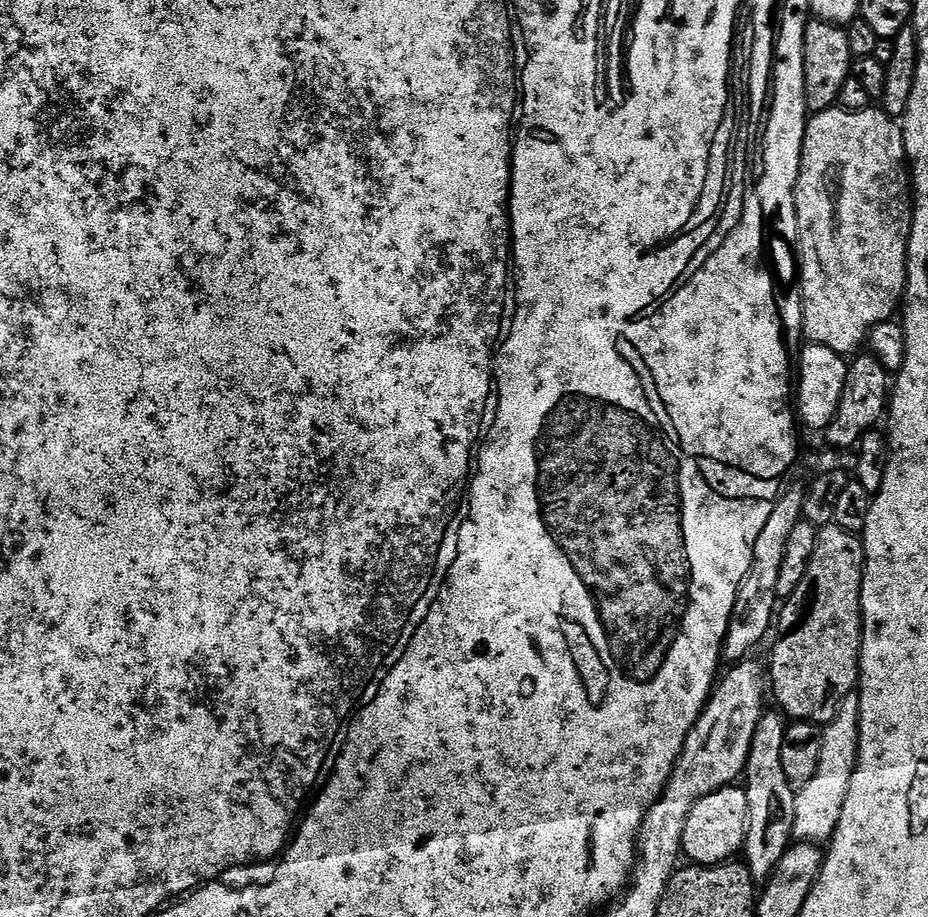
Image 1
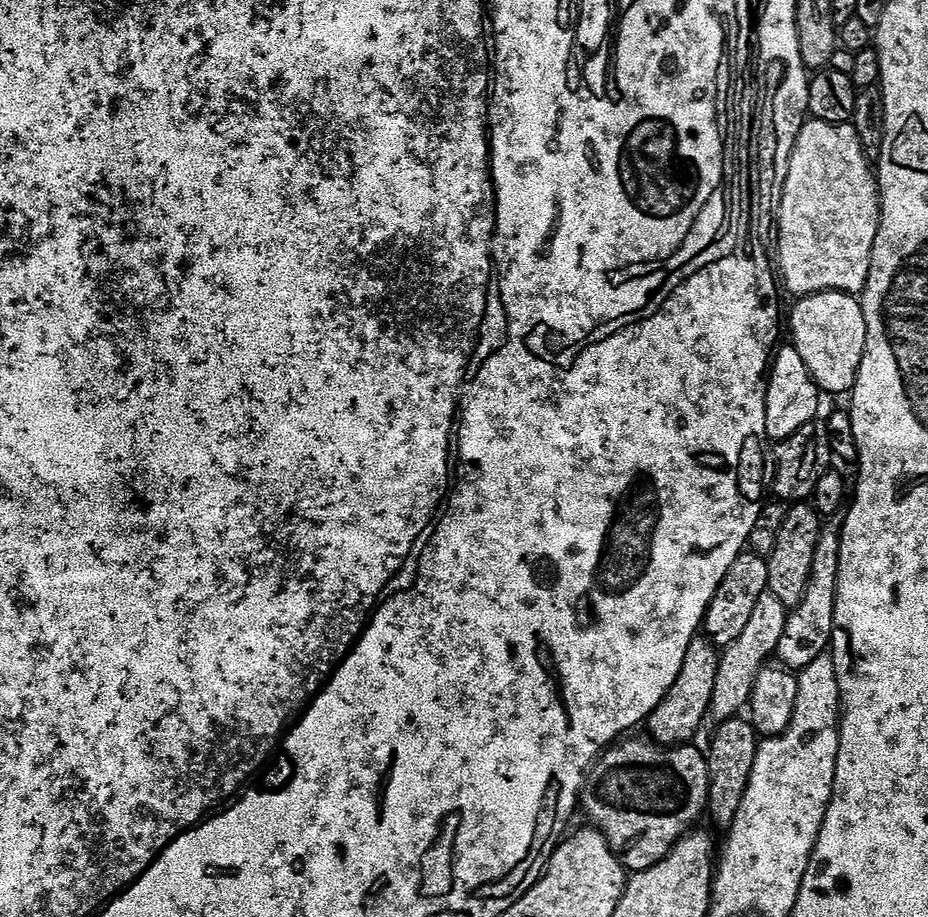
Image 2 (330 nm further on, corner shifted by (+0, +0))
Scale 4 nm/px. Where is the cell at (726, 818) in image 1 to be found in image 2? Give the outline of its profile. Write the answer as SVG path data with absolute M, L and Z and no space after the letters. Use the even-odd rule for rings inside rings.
M624 738L612 745L588 770L584 787L580 790L579 807L588 811L593 825L608 839L614 855L620 858L629 873L641 872L666 858L683 836L697 827L696 819L705 815L708 807L708 758L696 746L657 744L651 739Z

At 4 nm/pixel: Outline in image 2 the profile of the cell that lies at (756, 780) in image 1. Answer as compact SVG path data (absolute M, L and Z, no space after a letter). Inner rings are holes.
M825 527L818 538L818 546L814 550L814 566L810 570L810 578L806 586L806 594L802 602L788 613L786 630L782 630L782 638L778 638L775 659L791 672L799 674L803 668L810 666L814 658L825 655L829 651L834 630L834 610L836 609L836 591L838 590L838 570L840 569L840 533L834 527Z

